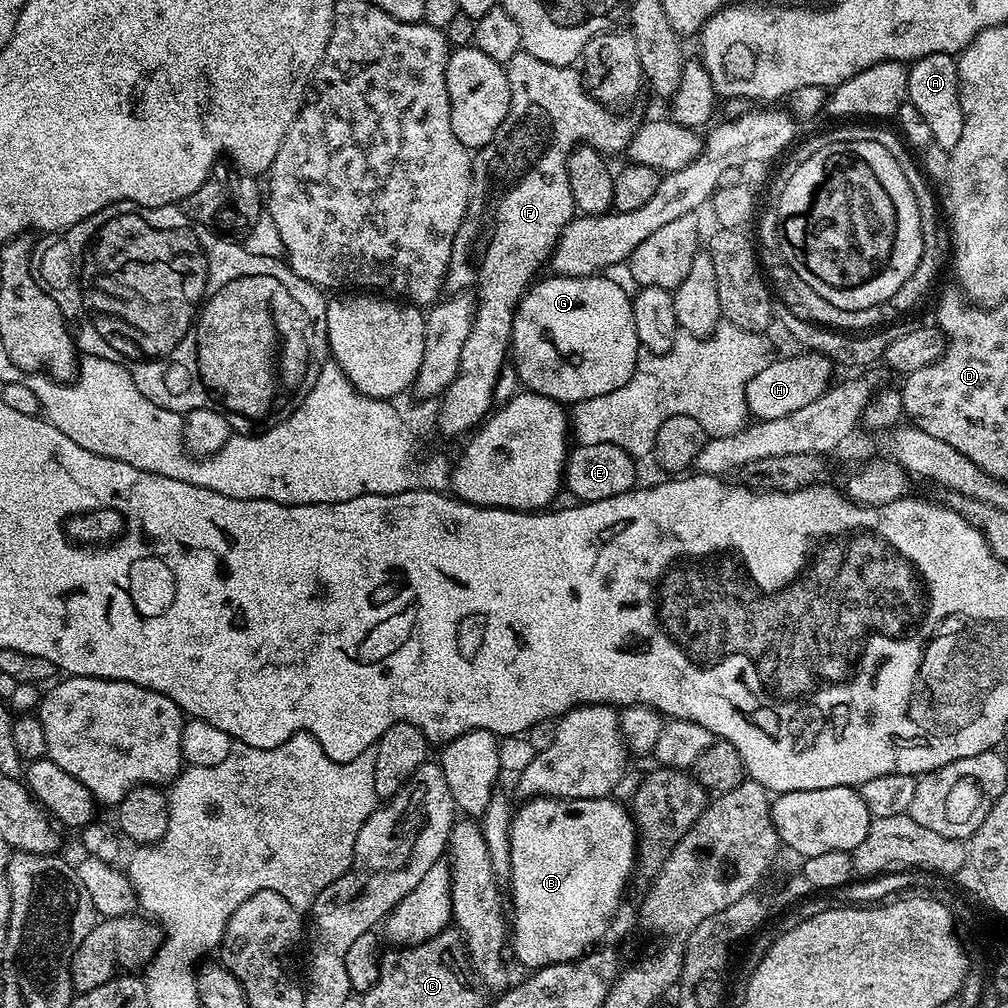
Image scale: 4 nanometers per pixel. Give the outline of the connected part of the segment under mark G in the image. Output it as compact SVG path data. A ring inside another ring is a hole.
M552 274L549 277L549 280L537 279L512 313L510 360L519 383L527 391L559 400L565 406L575 406L582 400L598 398L602 394L610 394L610 390L618 390L618 386L626 386L626 382L630 382L630 374L634 374L636 360L642 351L638 342L638 330L634 330L632 297L626 294L626 290L610 282L604 274Z

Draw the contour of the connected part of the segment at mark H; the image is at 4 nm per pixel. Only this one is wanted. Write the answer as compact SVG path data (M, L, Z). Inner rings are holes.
M808 352L804 356L792 356L789 360L773 359L744 388L744 400L748 404L749 413L757 421L782 418L786 414L794 414L794 410L802 410L802 406L810 406L828 391L833 383L833 361L820 352Z

